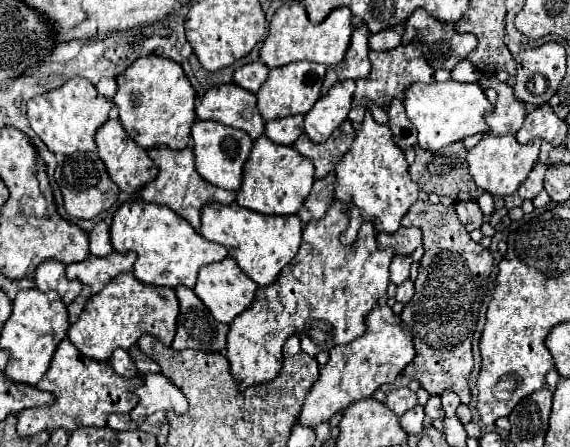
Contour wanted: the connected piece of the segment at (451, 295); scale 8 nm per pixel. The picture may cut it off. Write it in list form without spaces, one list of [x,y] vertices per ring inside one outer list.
[[[417,201],[411,205],[407,215],[403,217],[403,225],[417,225],[423,231],[423,249],[425,255],[421,261],[425,261],[425,281],[429,281],[429,297],[413,297],[401,311],[401,321],[413,335],[415,343],[415,359],[405,367],[405,375],[411,379],[417,379],[423,389],[427,389],[431,395],[441,395],[443,391],[453,391],[461,397],[461,403],[471,401],[469,391],[469,375],[473,371],[473,353],[471,353],[471,339],[475,333],[475,325],[479,319],[481,307],[491,299],[487,291],[487,281],[493,271],[493,255],[489,249],[481,247],[481,243],[475,243],[465,227],[455,219],[455,205],[433,205],[429,201]]]

